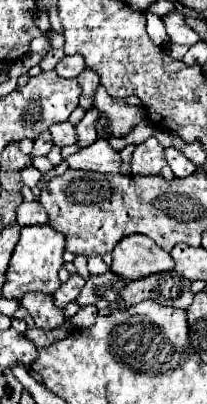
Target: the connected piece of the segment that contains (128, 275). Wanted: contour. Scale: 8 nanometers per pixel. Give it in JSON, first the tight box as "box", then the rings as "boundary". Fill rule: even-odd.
{"box":[110,235,174,281],"boundary":[[[126,235],[112,251],[110,269],[122,275],[126,281],[134,281],[152,273],[170,271],[174,261],[168,251],[160,249],[146,235]]]}

